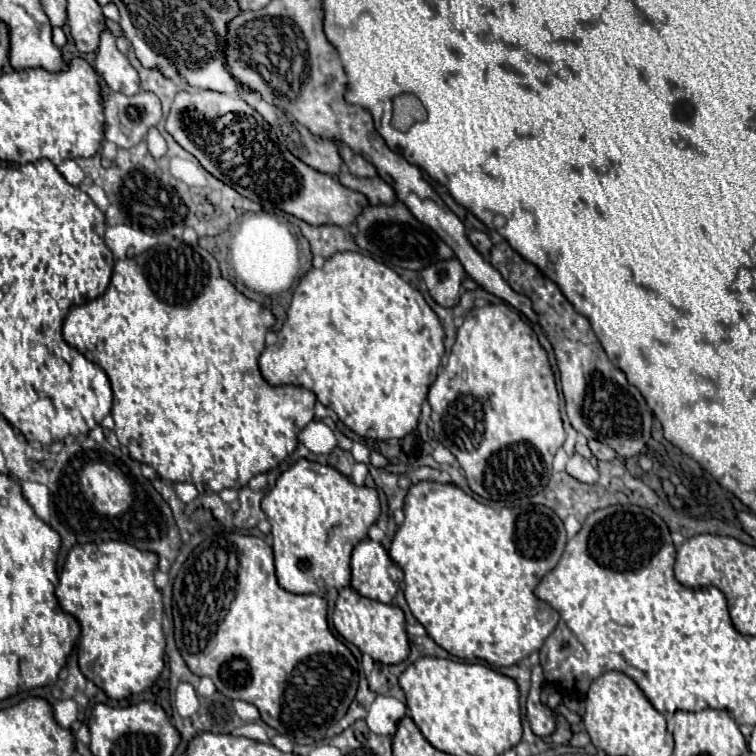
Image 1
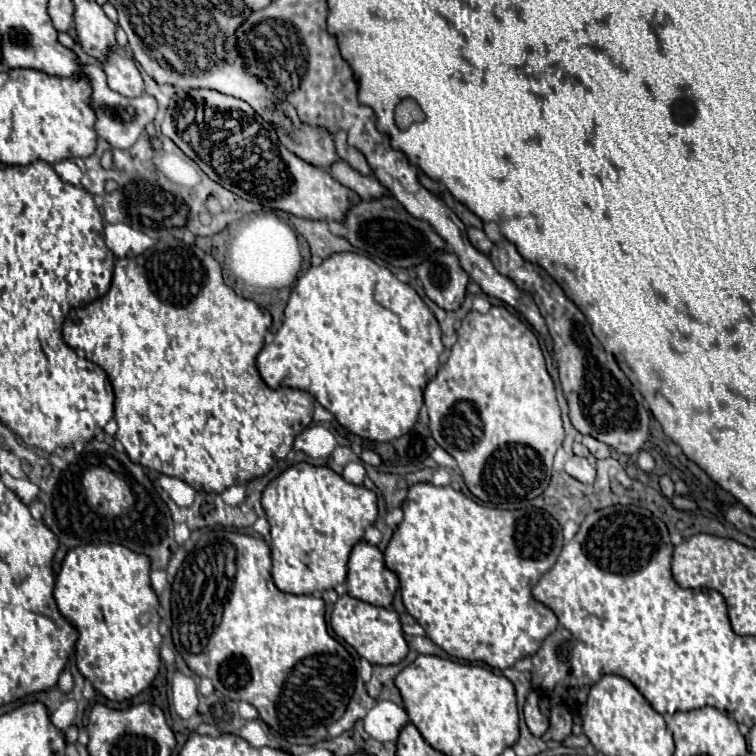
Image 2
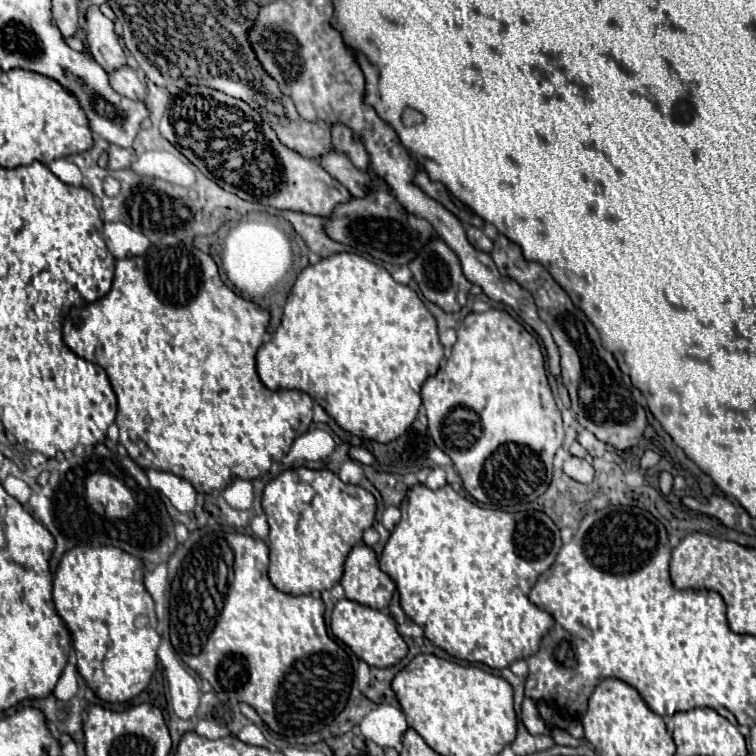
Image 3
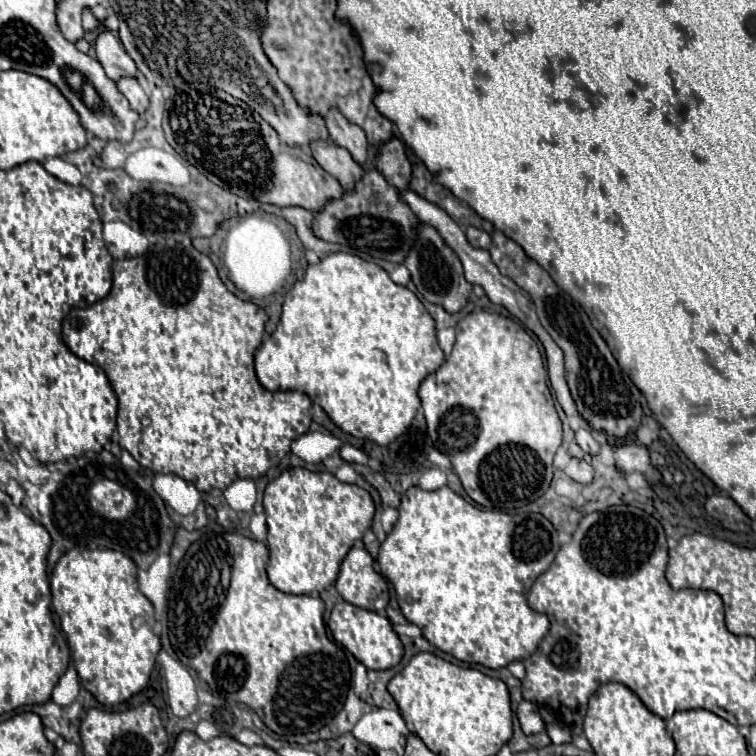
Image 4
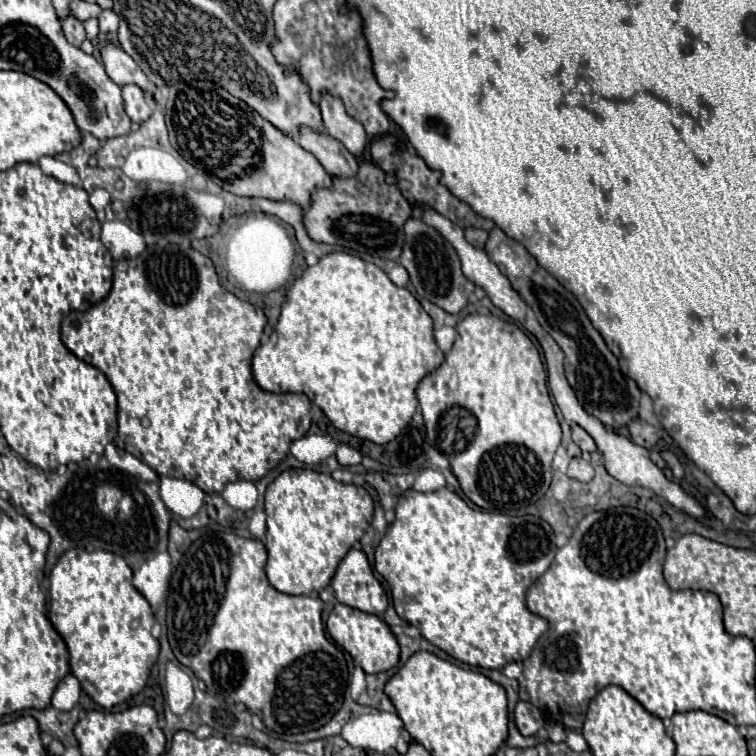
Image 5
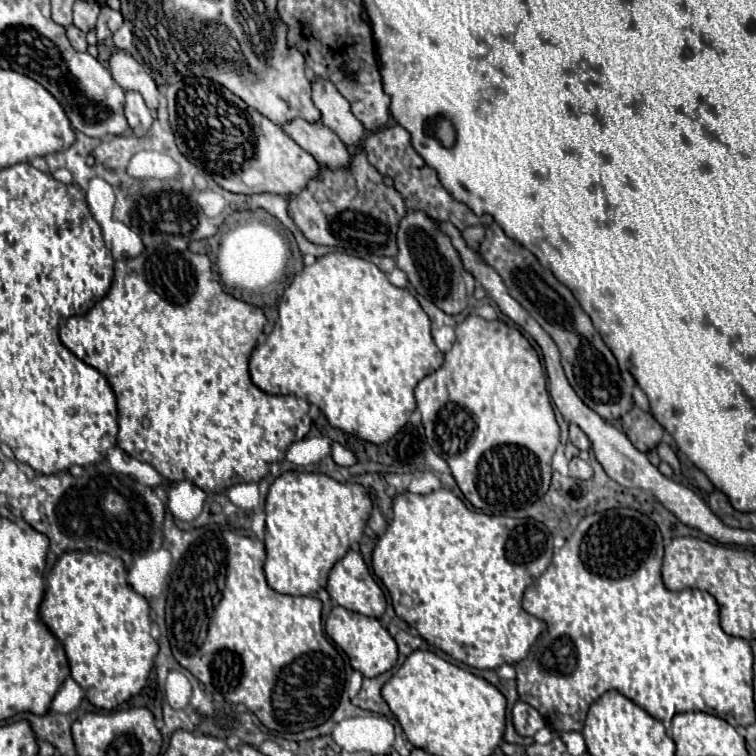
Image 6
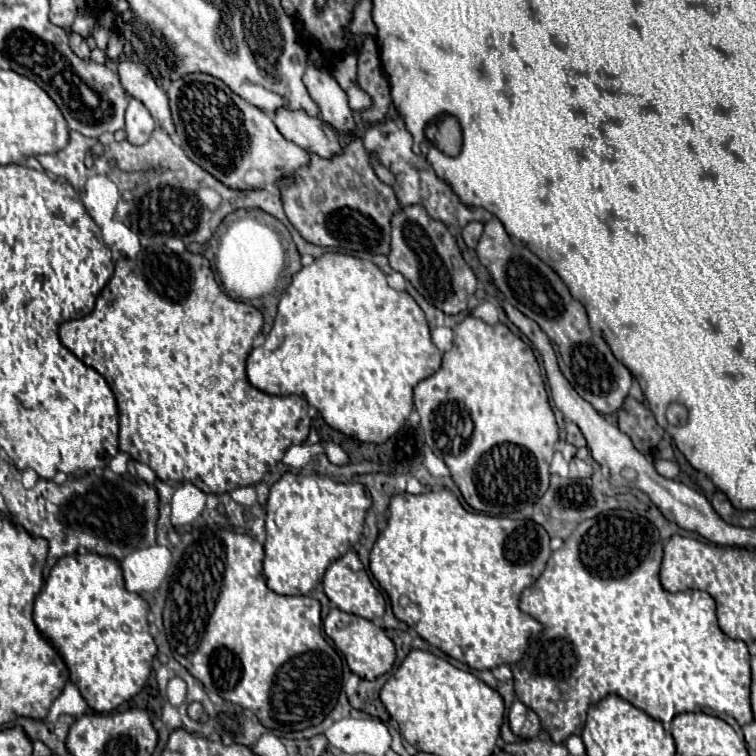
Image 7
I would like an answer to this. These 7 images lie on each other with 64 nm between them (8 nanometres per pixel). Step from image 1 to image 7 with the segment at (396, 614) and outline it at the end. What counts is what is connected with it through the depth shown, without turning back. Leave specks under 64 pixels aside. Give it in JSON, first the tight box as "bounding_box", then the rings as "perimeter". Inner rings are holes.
{"bounding_box":[324,608,396,680],"perimeter":[[[332,608],[324,620],[324,632],[328,638],[334,640],[336,648],[346,656],[348,668],[362,680],[376,680],[378,676],[386,674],[396,660],[396,650],[394,650],[392,640],[386,636],[386,632],[382,628],[378,628],[374,622],[370,622],[366,618]]]}

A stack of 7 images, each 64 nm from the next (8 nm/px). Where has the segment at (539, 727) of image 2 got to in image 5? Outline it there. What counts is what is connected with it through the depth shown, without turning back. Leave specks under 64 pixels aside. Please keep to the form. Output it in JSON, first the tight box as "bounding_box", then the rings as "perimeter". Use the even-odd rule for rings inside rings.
{"bounding_box":[514,700,546,736],"perimeter":[[[522,700],[514,708],[514,720],[522,736],[534,736],[542,726],[546,726],[542,712],[536,706]]]}

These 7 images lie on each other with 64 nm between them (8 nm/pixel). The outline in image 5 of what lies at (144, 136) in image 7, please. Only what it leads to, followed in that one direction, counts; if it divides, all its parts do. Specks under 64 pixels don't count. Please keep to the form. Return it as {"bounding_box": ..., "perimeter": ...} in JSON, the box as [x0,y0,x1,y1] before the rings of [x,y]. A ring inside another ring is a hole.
{"bounding_box":[122,84,152,124],"perimeter":[[[134,84],[122,86],[122,96],[126,102],[126,114],[134,124],[144,124],[152,116],[152,108],[148,106],[142,90]]]}

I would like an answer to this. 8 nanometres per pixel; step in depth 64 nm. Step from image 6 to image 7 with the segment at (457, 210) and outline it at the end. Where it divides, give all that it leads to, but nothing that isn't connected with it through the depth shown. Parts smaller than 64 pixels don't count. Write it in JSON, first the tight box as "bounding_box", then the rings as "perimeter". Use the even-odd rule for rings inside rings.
{"bounding_box":[364,116,492,230],"perimeter":[[[394,116],[394,118],[386,118],[384,122],[370,124],[364,134],[364,146],[368,152],[376,152],[378,160],[394,174],[396,182],[392,188],[394,188],[394,194],[402,206],[422,204],[432,218],[444,222],[452,230],[460,230],[472,220],[488,222],[492,218],[492,214],[488,210],[470,208],[470,206],[462,204],[460,198],[454,194],[454,190],[444,180],[440,180],[436,176],[436,172],[434,172],[432,164],[426,160],[426,156],[412,152],[412,136],[406,130],[402,116]]]}

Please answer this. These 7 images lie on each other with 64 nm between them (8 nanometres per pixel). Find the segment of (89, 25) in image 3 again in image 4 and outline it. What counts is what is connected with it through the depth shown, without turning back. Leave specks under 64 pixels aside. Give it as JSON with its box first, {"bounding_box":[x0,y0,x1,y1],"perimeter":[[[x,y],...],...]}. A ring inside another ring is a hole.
{"bounding_box":[96,30,136,82],"perimeter":[[[108,30],[98,34],[98,38],[96,38],[96,56],[110,80],[116,82],[124,76],[136,78],[134,60],[124,52],[124,46],[120,44],[120,40],[114,34],[110,34]]]}

